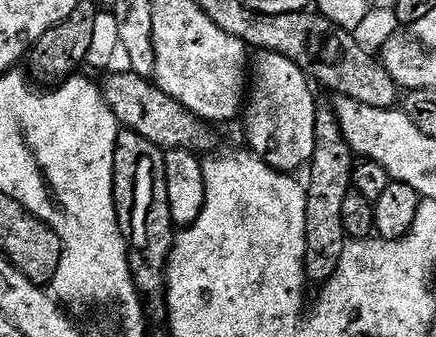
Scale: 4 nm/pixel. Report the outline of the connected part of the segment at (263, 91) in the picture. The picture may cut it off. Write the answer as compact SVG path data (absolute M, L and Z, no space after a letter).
M260 51L250 64L249 90L241 119L247 126L246 146L274 171L295 173L298 167L306 168L310 164L315 152L317 110L311 87L308 72L289 61L289 57L281 57L281 53Z

